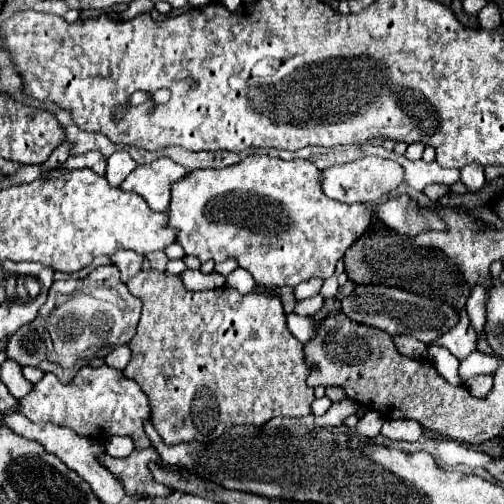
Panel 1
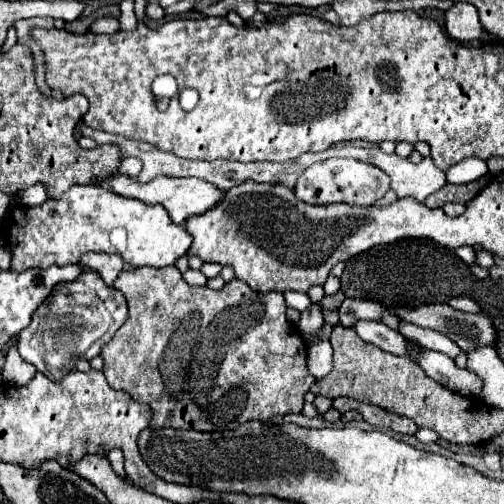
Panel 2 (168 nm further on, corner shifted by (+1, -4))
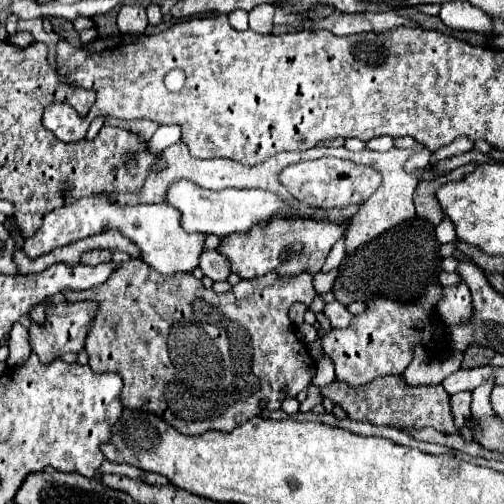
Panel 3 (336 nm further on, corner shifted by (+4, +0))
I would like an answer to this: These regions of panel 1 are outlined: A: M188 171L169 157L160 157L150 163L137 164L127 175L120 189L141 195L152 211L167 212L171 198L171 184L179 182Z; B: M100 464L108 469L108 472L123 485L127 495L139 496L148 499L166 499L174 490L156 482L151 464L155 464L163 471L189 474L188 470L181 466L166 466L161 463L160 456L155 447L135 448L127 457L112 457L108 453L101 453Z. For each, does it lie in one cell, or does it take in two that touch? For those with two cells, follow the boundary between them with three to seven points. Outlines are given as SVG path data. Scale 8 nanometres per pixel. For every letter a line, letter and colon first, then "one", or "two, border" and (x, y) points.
A: one
B: one

